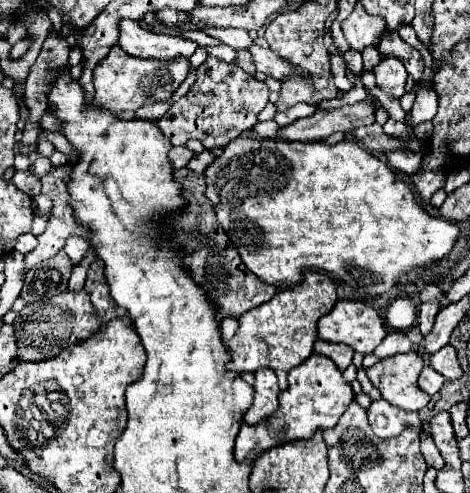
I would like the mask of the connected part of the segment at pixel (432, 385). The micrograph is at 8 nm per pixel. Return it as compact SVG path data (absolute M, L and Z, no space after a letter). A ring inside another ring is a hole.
M425 365L423 371L421 371L421 377L419 377L419 387L429 393L429 395L435 395L445 383L445 377L441 373L437 373L431 365Z

